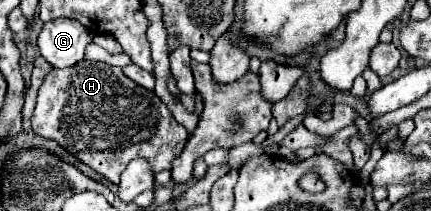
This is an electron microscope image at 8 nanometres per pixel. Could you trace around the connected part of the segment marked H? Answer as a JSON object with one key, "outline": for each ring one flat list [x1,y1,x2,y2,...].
{"outline":[[87,59,67,69,51,69,45,75,39,87,37,105,33,113,33,131,43,139,59,143,81,163,89,165,115,185,119,183,119,175,123,173,127,163,133,159,147,159,155,173,171,169,171,161,175,159,175,155,179,155,189,137,187,129,173,119,165,103,153,91,147,91,137,83,133,83,129,77,123,75,121,67]]}

